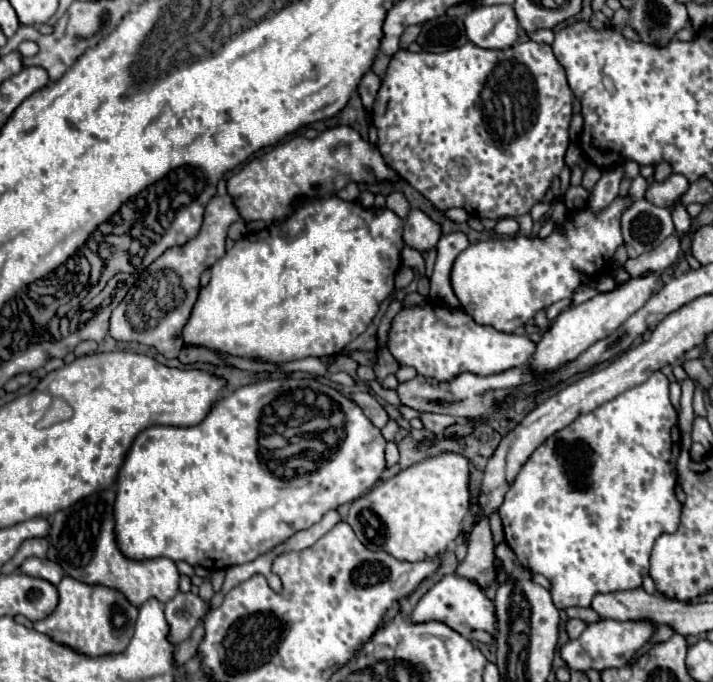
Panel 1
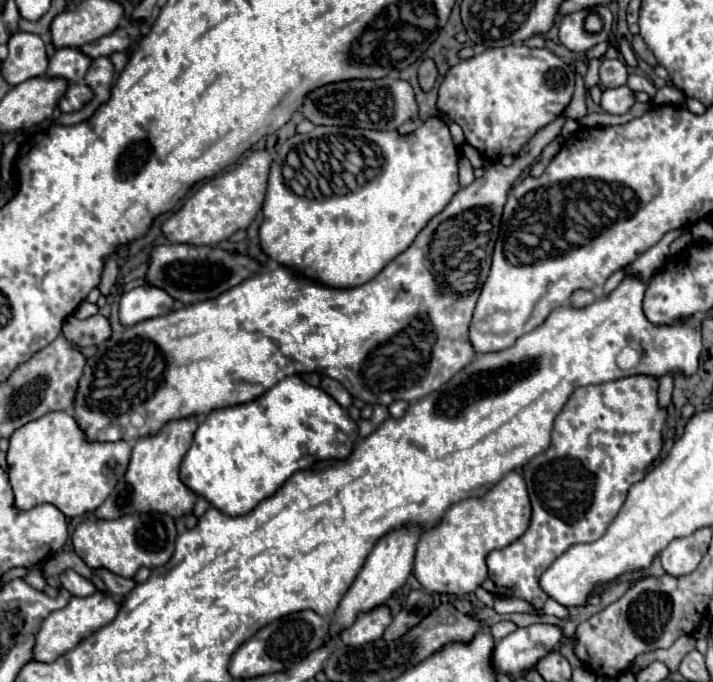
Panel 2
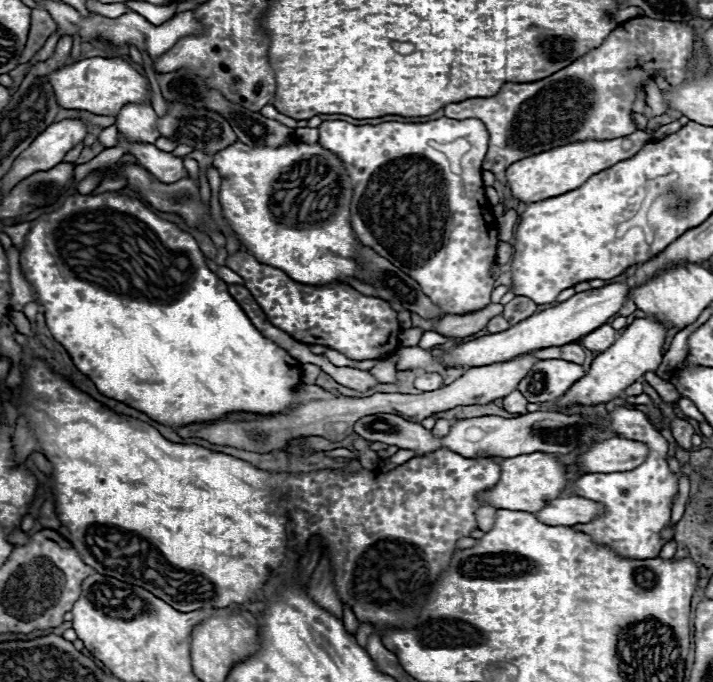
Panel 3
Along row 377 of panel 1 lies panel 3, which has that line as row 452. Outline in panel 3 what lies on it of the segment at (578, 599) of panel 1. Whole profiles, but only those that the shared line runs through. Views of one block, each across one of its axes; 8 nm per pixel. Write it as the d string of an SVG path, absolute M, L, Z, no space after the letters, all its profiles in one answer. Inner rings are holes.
M618 406L612 414L608 414L604 428L608 432L616 432L628 440L640 440L648 444L650 454L638 470L628 472L612 472L612 474L584 474L574 482L574 490L578 496L600 502L606 506L606 514L588 524L572 526L576 532L590 534L596 544L612 546L614 552L626 558L654 558L660 554L666 540L660 538L660 530L670 522L670 502L672 496L678 492L678 474L672 474L666 464L666 450L668 442L660 436L658 430L648 422L646 414L628 406Z

